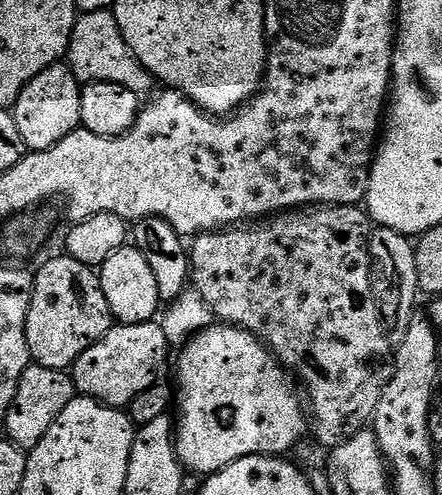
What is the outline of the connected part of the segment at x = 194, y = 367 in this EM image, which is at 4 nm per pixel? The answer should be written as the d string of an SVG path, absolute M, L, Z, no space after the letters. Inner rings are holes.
M211 325L189 340L180 354L176 359L179 384L174 448L187 472L209 477L232 461L249 455L282 457L303 442L308 415L300 391L294 388L295 380L252 332Z

